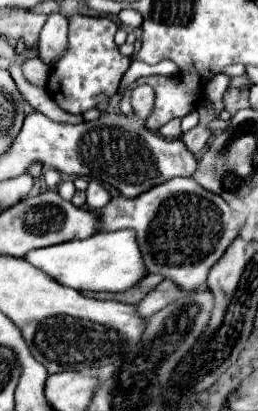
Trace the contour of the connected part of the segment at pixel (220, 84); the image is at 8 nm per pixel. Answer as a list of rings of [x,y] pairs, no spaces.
[[[218,74],[212,80],[207,82],[204,87],[206,96],[213,103],[213,107],[216,108],[223,106],[223,96],[228,89],[231,81],[231,77],[225,74]]]

